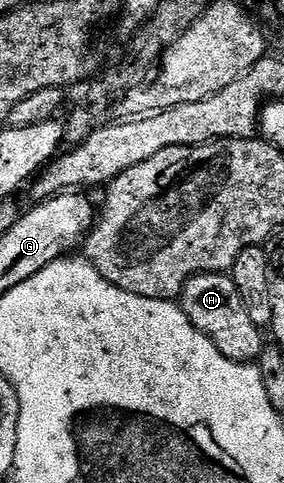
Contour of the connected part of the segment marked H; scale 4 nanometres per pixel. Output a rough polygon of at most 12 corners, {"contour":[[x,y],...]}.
{"contour":[[227,273],[193,274],[178,305],[222,356],[251,363],[260,330]]}

